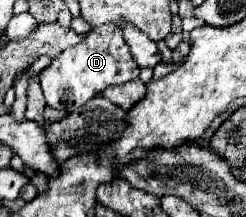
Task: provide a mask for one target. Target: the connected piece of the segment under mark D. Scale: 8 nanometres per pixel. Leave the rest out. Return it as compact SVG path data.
M104 23L100 27L94 27L86 35L86 41L54 57L52 63L46 67L46 71L42 71L40 81L42 81L46 105L54 109L64 109L70 113L82 107L88 99L100 95L106 87L132 81L138 77L138 73L140 73L140 67L130 55L130 49L122 37L122 31L112 23Z

